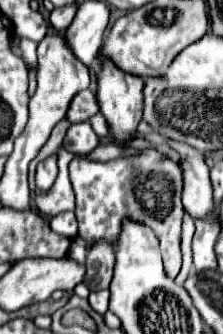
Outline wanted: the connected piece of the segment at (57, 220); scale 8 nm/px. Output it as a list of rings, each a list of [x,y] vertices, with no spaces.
[[[58,213],[48,223],[50,223],[50,229],[54,233],[60,233],[64,237],[70,237],[72,239],[78,233],[78,223],[76,223],[74,213]]]

